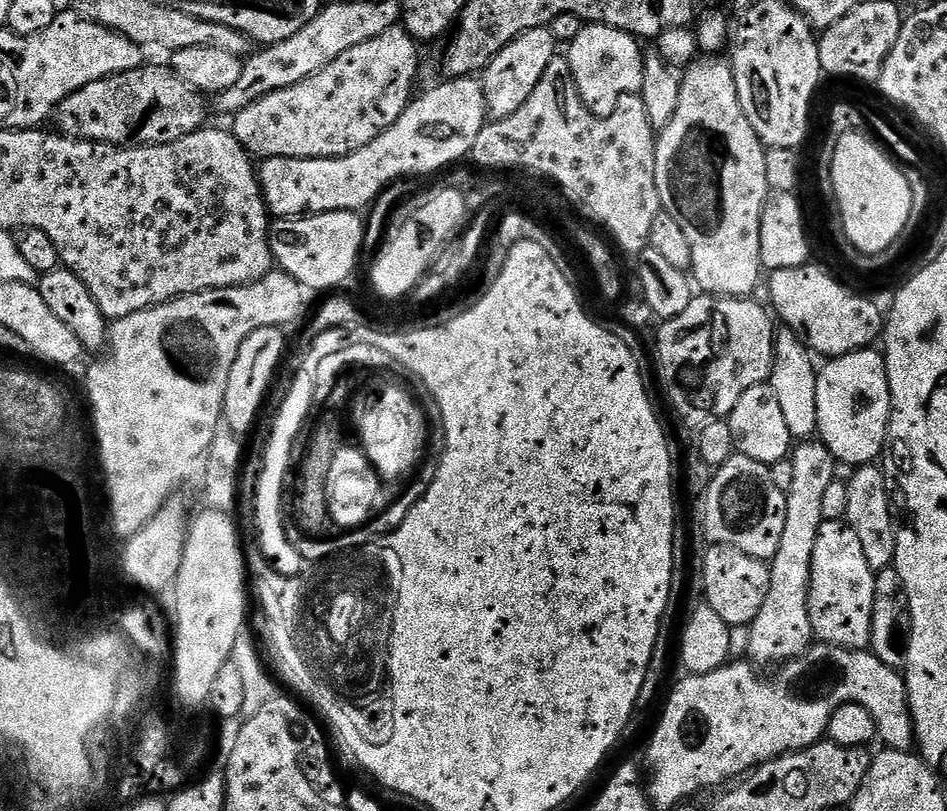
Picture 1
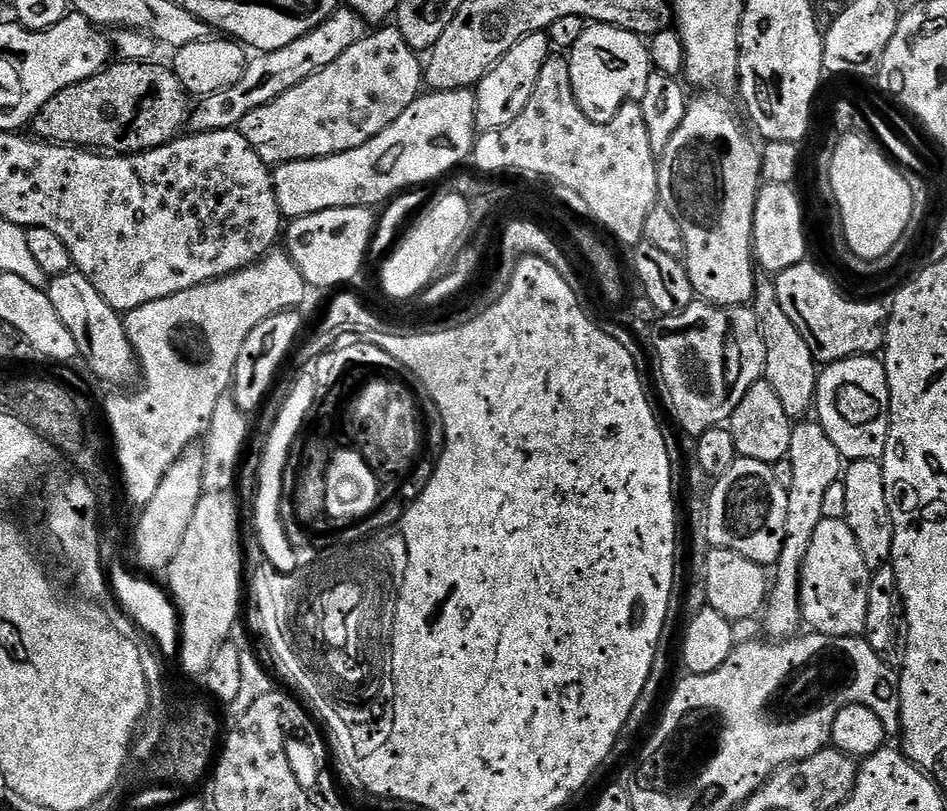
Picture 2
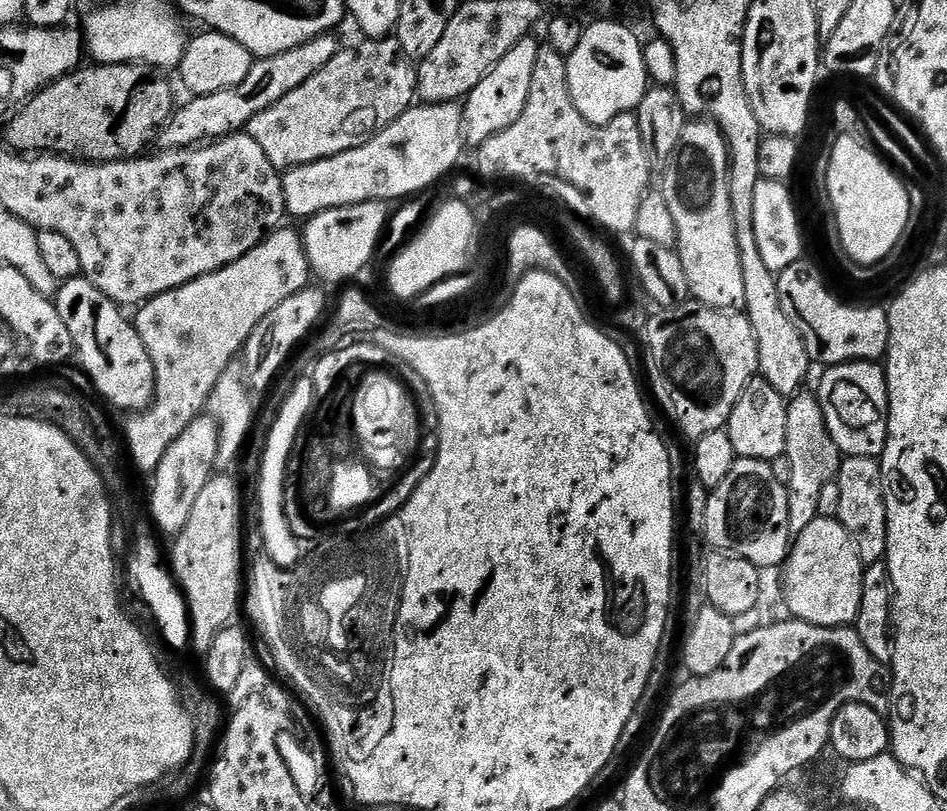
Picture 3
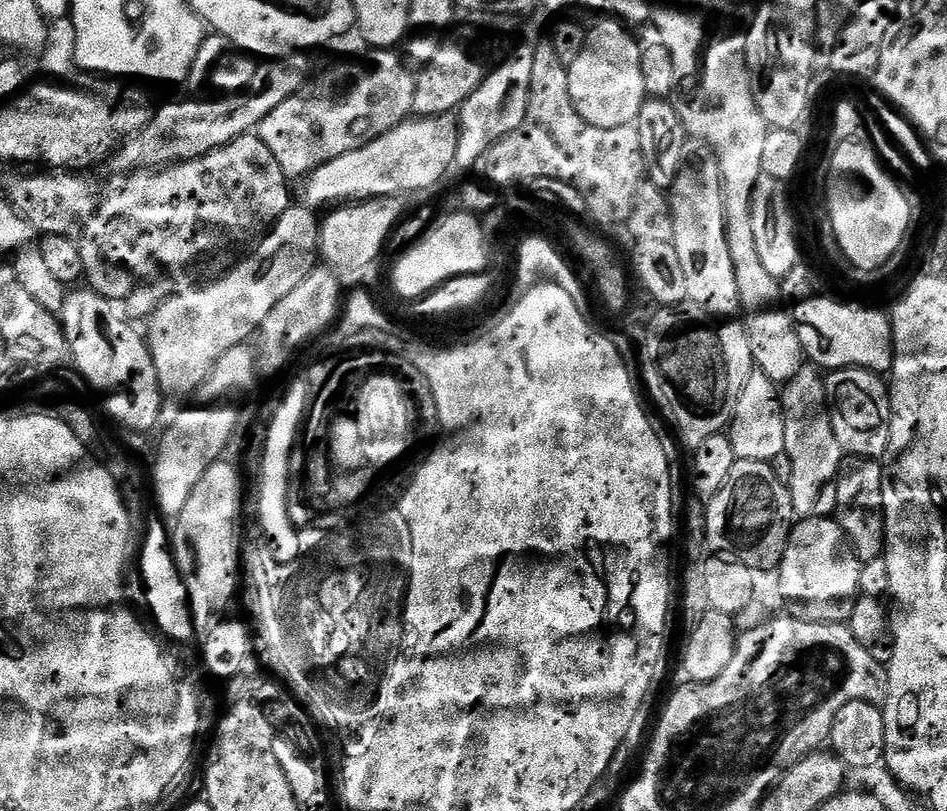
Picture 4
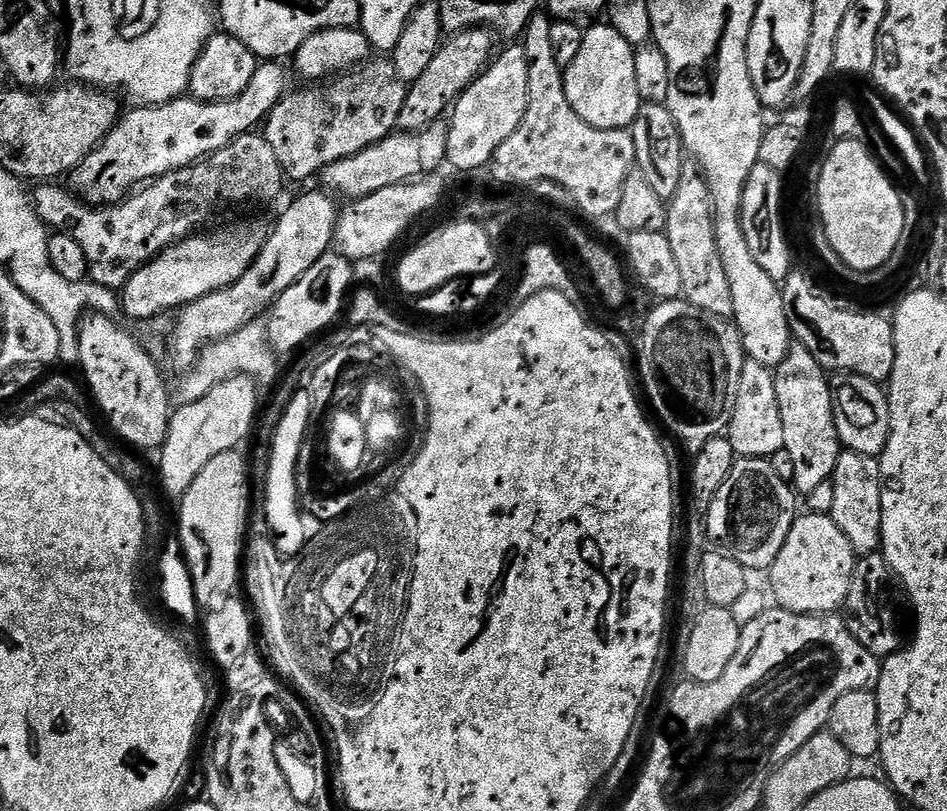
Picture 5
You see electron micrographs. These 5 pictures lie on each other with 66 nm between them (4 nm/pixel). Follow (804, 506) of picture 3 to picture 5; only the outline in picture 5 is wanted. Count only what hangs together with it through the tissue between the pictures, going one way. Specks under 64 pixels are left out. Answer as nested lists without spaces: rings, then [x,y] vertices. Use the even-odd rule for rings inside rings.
[[[794,346],[774,369],[778,390],[778,411],[782,413],[784,449],[794,461],[791,483],[801,497],[808,497],[821,482],[831,480],[832,471],[842,451],[840,435],[832,409],[832,384],[829,373],[810,354],[810,350]]]

